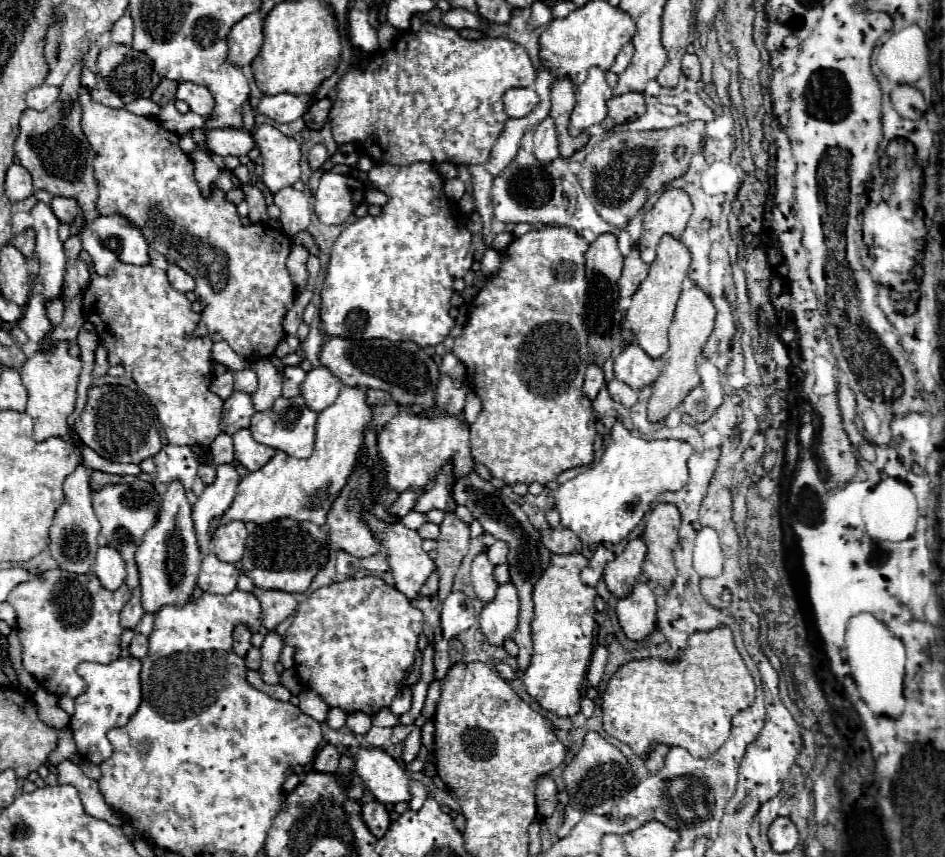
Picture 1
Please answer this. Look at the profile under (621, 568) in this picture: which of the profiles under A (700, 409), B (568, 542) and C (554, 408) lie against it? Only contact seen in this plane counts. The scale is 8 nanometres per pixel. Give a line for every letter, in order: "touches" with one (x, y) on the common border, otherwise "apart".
A: apart
B: apart
C: apart

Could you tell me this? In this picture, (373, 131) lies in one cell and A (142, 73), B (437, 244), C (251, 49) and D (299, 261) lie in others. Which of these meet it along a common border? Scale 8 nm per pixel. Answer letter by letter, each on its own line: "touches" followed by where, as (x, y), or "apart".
A: apart
B: touches (406, 165)
C: apart
D: apart

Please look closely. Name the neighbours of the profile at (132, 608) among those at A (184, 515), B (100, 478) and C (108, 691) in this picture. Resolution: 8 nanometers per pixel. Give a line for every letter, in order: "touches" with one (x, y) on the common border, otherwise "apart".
A: touches (140, 600)
B: apart
C: apart

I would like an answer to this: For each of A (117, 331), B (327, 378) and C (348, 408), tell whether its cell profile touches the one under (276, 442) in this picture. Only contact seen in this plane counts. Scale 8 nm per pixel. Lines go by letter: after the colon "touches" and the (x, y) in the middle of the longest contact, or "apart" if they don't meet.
A: apart
B: touches (306, 405)
C: touches (313, 446)

